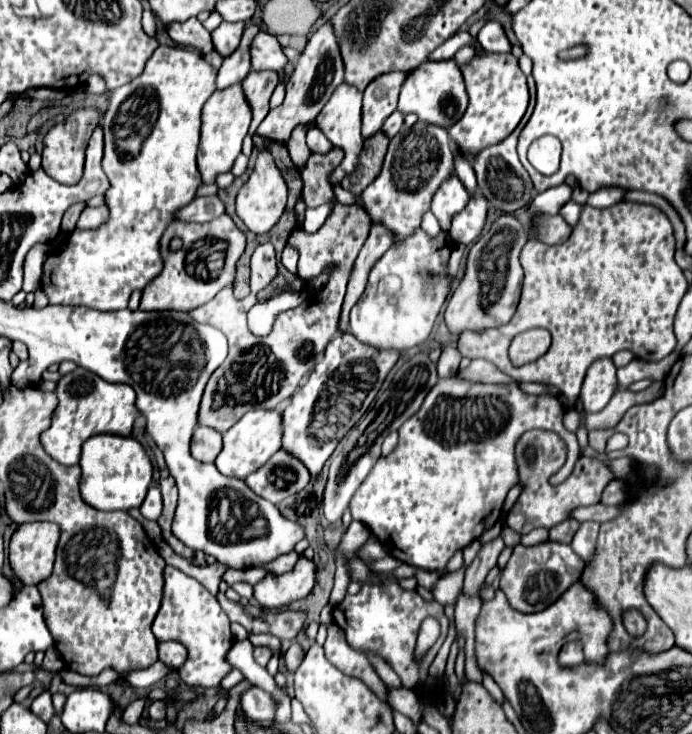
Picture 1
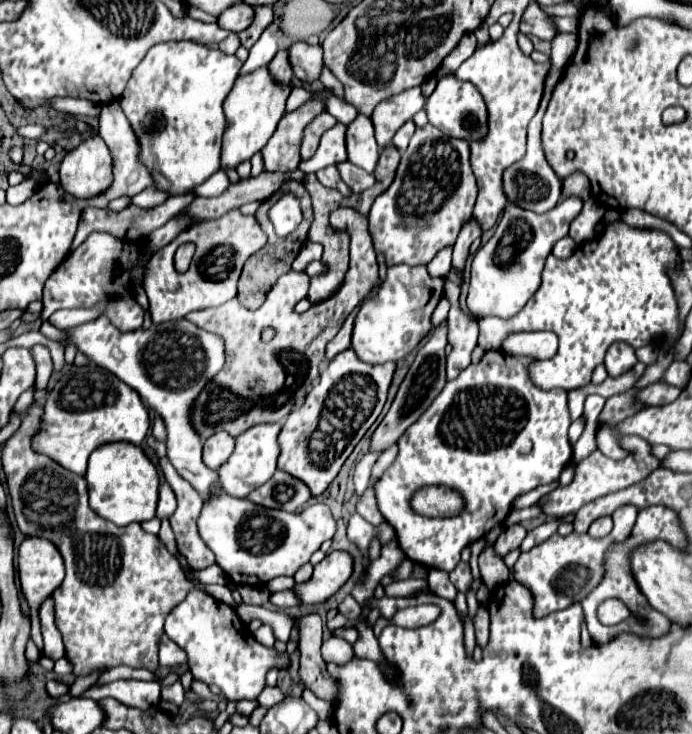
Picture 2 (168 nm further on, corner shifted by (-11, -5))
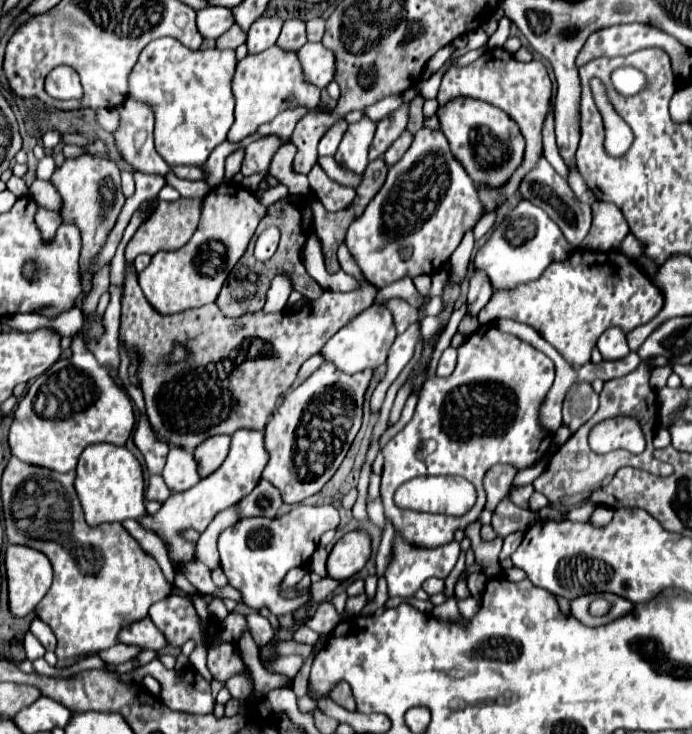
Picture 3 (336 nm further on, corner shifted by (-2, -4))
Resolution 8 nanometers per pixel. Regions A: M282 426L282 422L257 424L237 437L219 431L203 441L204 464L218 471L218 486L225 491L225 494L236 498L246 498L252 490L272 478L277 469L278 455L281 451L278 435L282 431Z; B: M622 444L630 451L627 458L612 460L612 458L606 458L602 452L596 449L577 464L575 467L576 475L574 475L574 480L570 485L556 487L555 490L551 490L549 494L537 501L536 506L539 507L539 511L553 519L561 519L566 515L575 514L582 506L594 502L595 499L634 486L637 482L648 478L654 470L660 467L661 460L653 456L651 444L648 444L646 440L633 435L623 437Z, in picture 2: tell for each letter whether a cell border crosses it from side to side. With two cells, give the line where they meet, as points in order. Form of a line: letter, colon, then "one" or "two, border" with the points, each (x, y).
A: two, border (235, 437), (230, 455), (217, 470)
B: one

